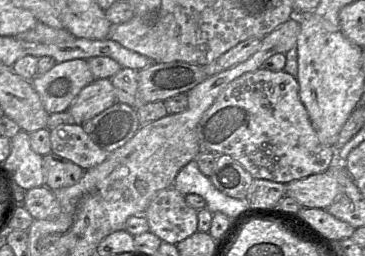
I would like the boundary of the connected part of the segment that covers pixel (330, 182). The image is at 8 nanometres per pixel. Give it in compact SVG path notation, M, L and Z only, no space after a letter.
M335 151L326 171L287 183L286 196L294 198L305 208L326 209L346 183L346 176L346 160L341 159Z

